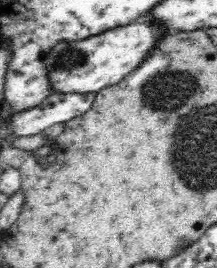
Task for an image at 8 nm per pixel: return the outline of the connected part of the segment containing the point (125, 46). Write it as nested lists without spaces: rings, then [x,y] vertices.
[[[150,22],[127,24],[83,40],[75,39],[55,43],[44,54],[44,67],[50,94],[97,94],[123,80],[145,60],[158,38],[169,31]]]

